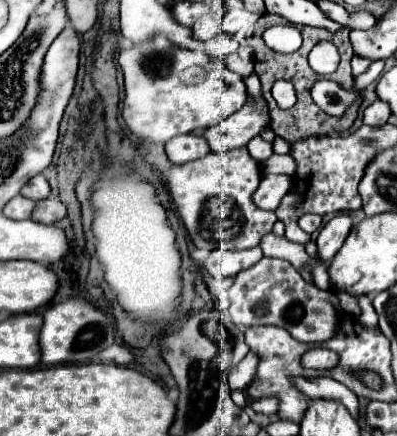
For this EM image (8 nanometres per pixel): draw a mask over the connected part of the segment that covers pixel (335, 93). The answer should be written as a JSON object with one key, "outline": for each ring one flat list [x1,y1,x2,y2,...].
{"outline":[[315,81,315,85,311,87,311,97,319,105,319,109,333,117,341,117,345,113,345,89,341,89,335,81]]}

